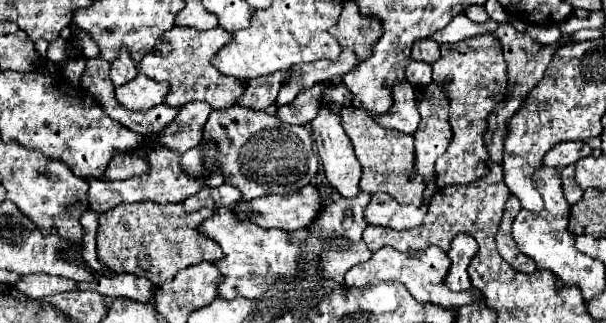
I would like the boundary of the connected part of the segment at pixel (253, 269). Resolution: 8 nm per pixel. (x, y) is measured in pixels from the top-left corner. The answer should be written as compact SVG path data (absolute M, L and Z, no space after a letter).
M219 207L213 211L209 219L205 219L199 227L199 233L213 239L221 245L225 257L213 261L221 273L221 281L217 285L217 295L223 299L245 297L255 299L261 297L271 285L281 279L293 279L297 275L297 263L301 257L301 245L289 243L289 233L279 229L261 229L253 221L239 221L231 209Z

